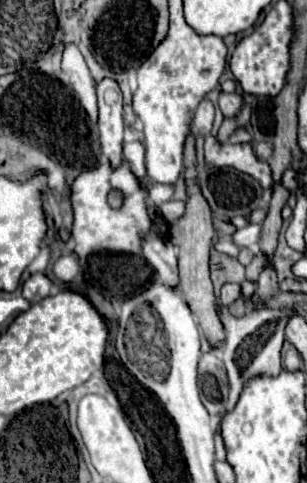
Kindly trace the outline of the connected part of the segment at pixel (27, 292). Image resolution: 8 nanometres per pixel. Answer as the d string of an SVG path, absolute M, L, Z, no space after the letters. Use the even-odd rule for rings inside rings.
M32 274L22 286L22 296L30 304L36 304L50 294L50 288L52 288L52 280L46 274Z

